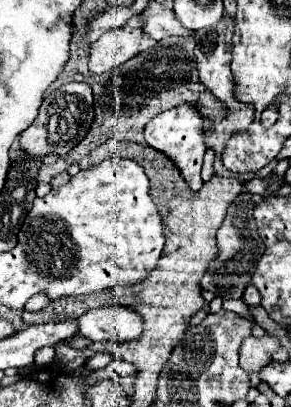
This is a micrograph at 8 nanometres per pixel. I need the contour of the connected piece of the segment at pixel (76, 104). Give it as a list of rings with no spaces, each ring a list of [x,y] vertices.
[[[67,83],[55,91],[49,91],[41,103],[39,115],[25,133],[21,133],[19,143],[25,153],[41,159],[49,153],[65,157],[75,145],[79,145],[93,123],[93,93],[87,83]]]

